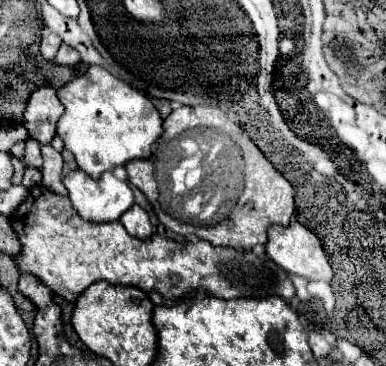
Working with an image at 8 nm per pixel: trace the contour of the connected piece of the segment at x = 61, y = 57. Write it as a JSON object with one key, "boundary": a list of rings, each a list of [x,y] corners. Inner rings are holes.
{"boundary":[[[60,45],[60,49],[58,49],[58,53],[56,53],[56,63],[60,63],[60,65],[76,65],[80,61],[80,57],[78,57],[78,51],[76,49],[70,49],[68,45]]]}

